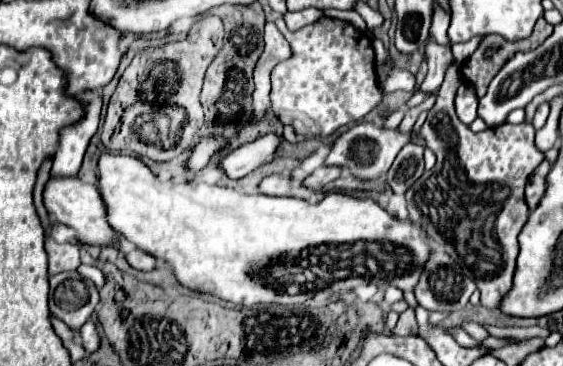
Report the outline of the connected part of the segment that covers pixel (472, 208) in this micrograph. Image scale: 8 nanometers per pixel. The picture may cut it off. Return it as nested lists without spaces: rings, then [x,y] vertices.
[[[449,65],[435,105],[427,113],[421,137],[437,155],[431,171],[407,191],[407,211],[411,223],[419,225],[431,241],[443,249],[453,249],[461,257],[467,277],[475,279],[481,291],[481,305],[499,309],[513,287],[515,259],[519,253],[517,235],[527,223],[529,207],[525,203],[525,183],[543,161],[535,147],[535,129],[529,123],[503,123],[495,129],[473,133],[455,113],[455,91],[463,83],[461,67]]]

